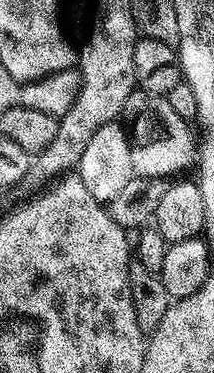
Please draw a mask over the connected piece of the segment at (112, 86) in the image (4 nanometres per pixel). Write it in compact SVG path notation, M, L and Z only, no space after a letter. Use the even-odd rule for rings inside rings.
M107 17L91 41L81 41L77 49L79 94L70 98L66 111L58 118L59 130L51 142L38 152L36 157L39 158L36 161L34 158L29 171L31 177L47 181L66 169L74 170L91 132L120 116L124 101L133 91L133 47L137 40L137 26L127 25L127 18L119 21L119 17Z

